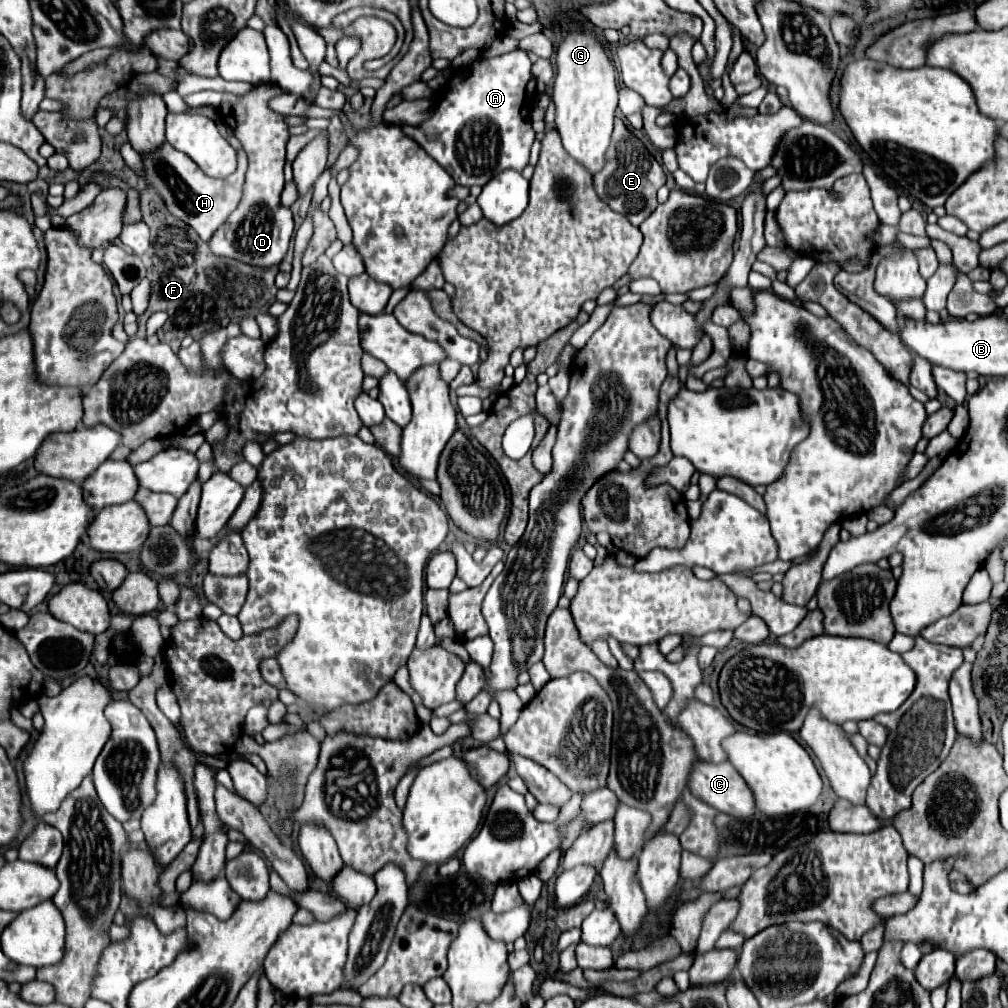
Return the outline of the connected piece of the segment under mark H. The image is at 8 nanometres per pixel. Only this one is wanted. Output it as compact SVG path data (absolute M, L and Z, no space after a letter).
M164 143L158 151L142 155L144 167L146 167L146 183L154 185L158 195L164 199L168 211L182 219L184 223L192 225L194 231L200 235L202 241L210 241L212 233L226 221L226 217L238 207L242 197L242 185L246 175L246 153L244 149L238 149L238 167L232 175L226 179L210 179L202 173L202 169L178 149Z

